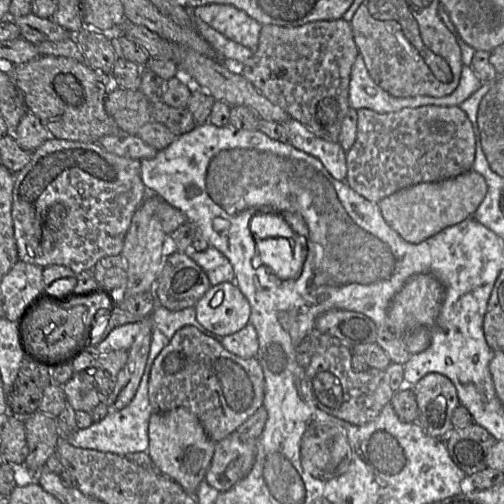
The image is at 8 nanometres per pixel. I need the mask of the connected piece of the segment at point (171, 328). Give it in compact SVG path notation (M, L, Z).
M157 304L151 313L151 321L154 328L159 329L169 340L184 326L194 326L203 334L221 340L222 336L215 334L203 327L196 318L194 307L180 311L170 311L164 306Z

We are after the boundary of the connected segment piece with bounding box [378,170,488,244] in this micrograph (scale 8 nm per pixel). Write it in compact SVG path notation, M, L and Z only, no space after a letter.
M469 170L454 178L440 182L419 183L401 189L378 202L386 223L401 238L411 244L418 244L441 230L473 217L473 214L487 193L485 178L474 170Z

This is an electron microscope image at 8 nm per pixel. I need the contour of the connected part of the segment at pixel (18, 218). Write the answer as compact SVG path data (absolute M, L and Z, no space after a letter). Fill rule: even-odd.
M49 137L32 152L28 164L20 171L14 173L12 220L19 260L38 265L42 268L50 265L64 265L69 267L76 274L79 274L82 271L92 269L95 264L104 257L120 255L132 217L148 193L141 179L140 160L111 153L102 148L99 143L86 143Z

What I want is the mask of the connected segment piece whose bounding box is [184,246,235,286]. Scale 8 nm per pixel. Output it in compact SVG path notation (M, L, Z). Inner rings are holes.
M190 246L184 253L204 270L212 286L223 282L234 283L235 273L231 263L217 249L209 246L204 251L196 251Z

